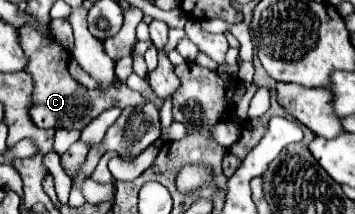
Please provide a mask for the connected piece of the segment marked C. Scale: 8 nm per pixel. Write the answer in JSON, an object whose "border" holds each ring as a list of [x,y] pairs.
{"border":[[[22,27],[18,29],[20,45],[24,53],[28,55],[28,67],[26,73],[34,79],[34,101],[32,101],[32,121],[38,127],[76,127],[84,129],[92,119],[96,119],[104,109],[118,105],[120,109],[126,107],[140,107],[144,103],[144,97],[136,91],[130,91],[124,83],[120,87],[110,87],[106,93],[100,93],[96,89],[84,89],[80,83],[68,75],[68,59],[70,55],[52,39],[44,37],[40,29],[36,27]]]}

